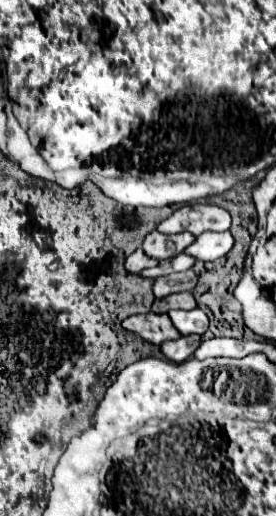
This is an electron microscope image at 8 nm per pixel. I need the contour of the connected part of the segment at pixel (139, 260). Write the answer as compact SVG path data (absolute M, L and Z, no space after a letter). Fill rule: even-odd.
M137 249L135 253L131 253L125 261L125 269L131 273L131 275L139 275L143 269L149 269L149 267L155 267L159 261L155 259L149 259L147 255L143 255L141 249Z

